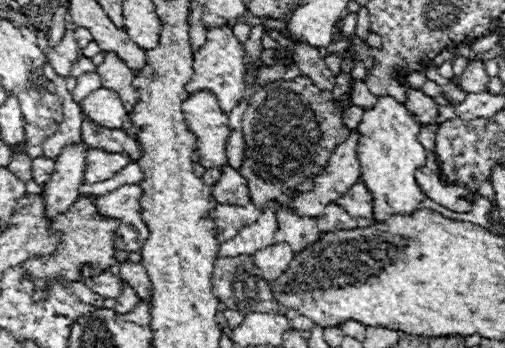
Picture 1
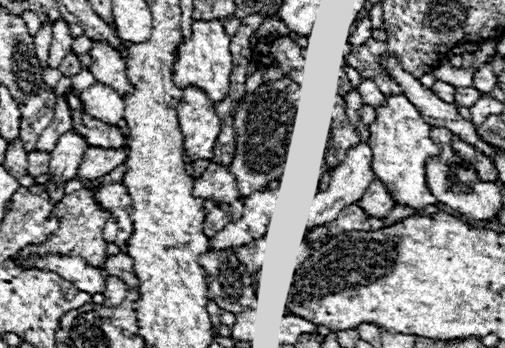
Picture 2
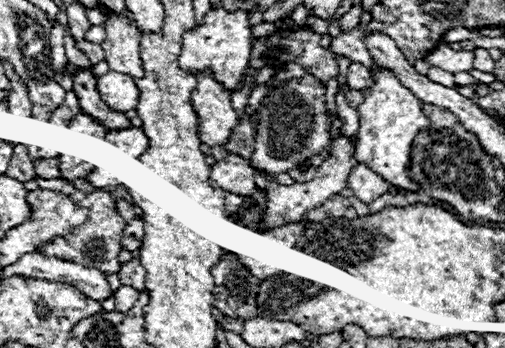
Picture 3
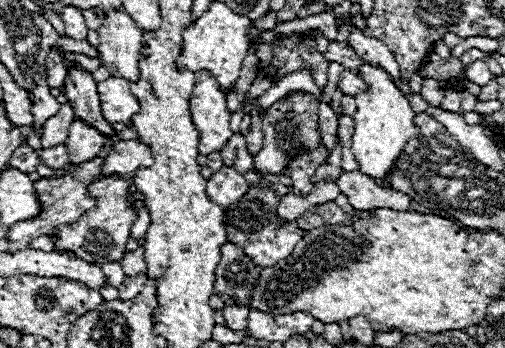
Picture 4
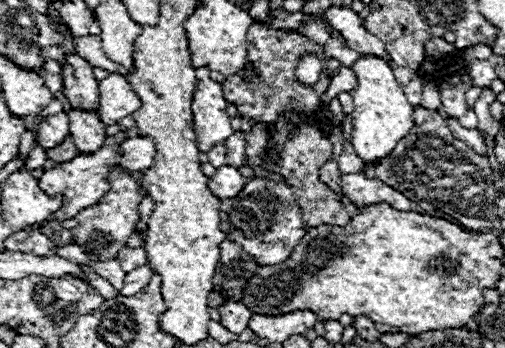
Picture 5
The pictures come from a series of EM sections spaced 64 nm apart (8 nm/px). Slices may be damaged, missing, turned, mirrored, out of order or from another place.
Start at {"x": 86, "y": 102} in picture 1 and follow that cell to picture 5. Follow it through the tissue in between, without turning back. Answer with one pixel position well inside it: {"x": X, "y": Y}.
{"x": 118, "y": 101}

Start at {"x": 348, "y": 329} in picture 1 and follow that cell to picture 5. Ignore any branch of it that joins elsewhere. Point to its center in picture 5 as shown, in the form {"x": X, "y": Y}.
{"x": 364, "y": 327}

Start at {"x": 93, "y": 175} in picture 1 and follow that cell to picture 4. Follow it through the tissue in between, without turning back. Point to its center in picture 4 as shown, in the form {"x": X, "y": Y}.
{"x": 125, "y": 157}

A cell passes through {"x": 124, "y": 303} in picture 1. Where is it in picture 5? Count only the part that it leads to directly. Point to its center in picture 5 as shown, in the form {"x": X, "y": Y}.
{"x": 137, "y": 281}

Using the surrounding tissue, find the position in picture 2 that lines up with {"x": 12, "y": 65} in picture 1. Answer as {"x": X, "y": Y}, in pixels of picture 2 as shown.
{"x": 3, "y": 63}

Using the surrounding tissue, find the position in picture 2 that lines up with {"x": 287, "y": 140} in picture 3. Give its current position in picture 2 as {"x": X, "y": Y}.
{"x": 271, "y": 144}

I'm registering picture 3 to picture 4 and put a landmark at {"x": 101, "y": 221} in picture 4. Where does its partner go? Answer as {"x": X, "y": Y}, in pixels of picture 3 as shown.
{"x": 99, "y": 227}

